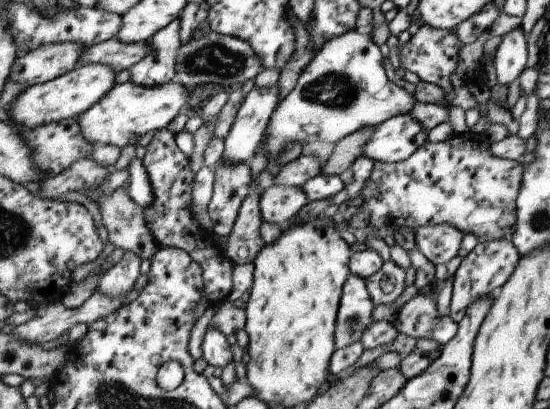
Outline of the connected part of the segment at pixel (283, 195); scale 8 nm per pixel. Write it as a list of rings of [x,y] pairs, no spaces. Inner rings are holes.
[[[274,184],[261,196],[261,216],[265,223],[289,224],[309,203],[302,187]]]

